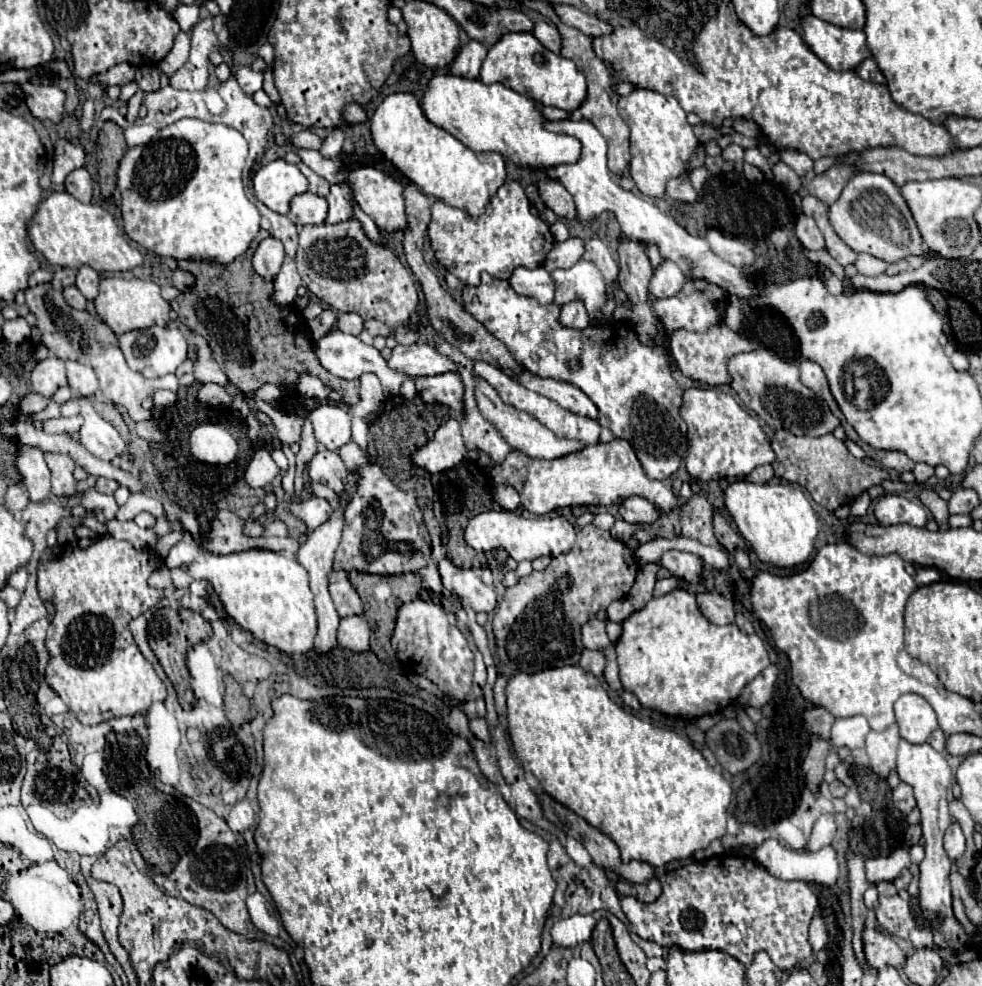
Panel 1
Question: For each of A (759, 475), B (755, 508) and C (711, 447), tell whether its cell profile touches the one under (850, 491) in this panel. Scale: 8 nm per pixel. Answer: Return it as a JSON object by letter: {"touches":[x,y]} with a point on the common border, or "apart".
{"A":{"touches":[773,471]},"B":{"touches":[791,482]},"C":{"touches":[772,449]}}

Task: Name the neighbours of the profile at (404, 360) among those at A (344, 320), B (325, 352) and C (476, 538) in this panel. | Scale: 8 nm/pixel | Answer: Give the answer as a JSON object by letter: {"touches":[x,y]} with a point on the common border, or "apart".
{"A":"apart","B":{"touches":[396,369]},"C":"apart"}

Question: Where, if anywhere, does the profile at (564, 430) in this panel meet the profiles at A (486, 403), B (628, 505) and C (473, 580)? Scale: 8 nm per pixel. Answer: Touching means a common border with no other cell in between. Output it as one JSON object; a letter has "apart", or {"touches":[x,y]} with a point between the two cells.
{"A":{"touches":[527,413]},"B":"apart","C":"apart"}

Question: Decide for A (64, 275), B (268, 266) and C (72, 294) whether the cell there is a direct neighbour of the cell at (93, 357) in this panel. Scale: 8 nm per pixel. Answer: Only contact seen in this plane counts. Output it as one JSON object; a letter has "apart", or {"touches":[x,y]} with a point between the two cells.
{"A":{"touches":[55,287]},"B":"apart","C":{"touches":[71,305]}}

